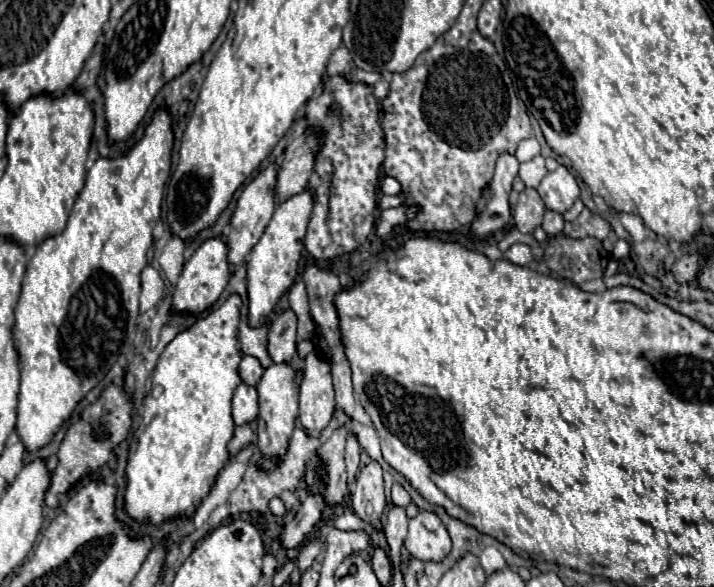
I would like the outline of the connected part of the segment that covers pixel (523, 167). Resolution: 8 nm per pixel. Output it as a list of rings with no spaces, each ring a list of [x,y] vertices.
[[[535,156],[529,162],[519,164],[519,176],[527,188],[537,188],[537,184],[541,182],[541,176],[545,176],[545,172],[547,172],[547,168],[545,168],[543,156]]]

